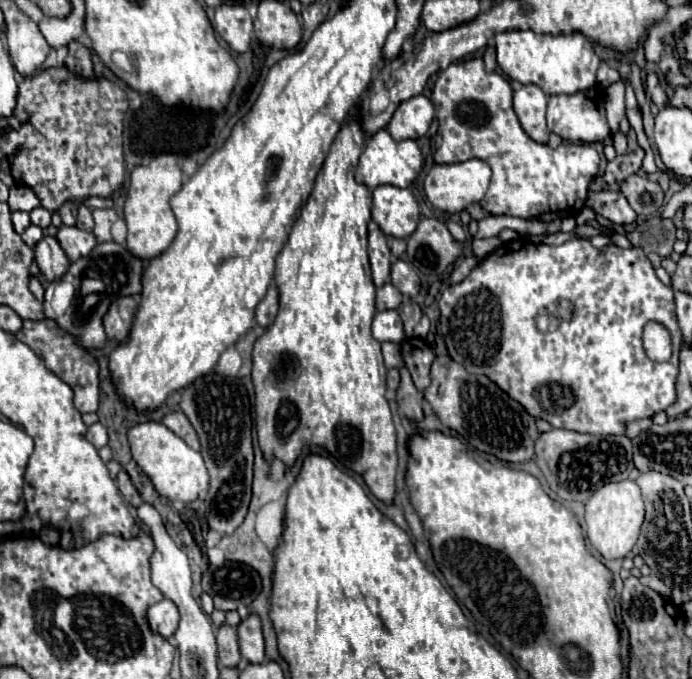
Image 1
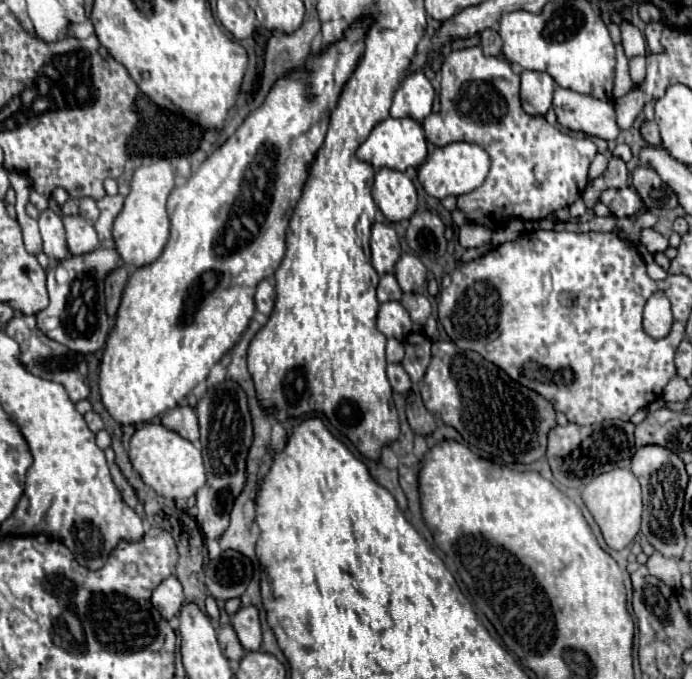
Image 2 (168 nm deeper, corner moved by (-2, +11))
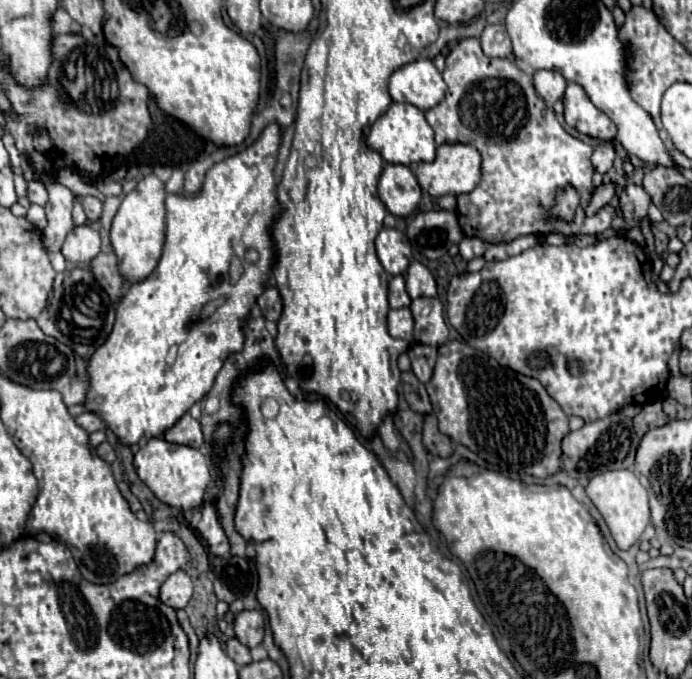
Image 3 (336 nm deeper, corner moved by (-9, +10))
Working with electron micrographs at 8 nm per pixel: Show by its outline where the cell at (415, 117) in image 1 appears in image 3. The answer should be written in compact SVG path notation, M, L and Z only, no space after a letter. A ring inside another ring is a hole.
M424 58L396 70L390 78L390 96L394 102L408 102L428 112L444 100L446 84L434 62Z

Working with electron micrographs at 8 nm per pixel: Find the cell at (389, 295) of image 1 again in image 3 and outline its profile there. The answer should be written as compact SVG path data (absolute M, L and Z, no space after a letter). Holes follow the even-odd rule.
M392 276L390 278L388 300L390 300L390 308L402 308L402 306L410 304L410 296L404 288L404 278L402 276Z

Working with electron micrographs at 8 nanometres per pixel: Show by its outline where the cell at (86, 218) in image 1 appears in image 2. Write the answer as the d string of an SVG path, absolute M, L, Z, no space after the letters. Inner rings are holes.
M83 197L83 199L79 201L79 211L81 211L81 215L83 215L87 221L91 221L91 223L99 217L97 203L95 203L95 199L91 199L91 197Z

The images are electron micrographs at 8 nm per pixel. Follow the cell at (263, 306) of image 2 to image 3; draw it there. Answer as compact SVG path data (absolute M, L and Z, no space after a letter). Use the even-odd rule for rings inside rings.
M268 286L264 290L264 294L258 298L258 308L262 310L266 320L278 322L278 318L282 314L282 298L280 298L276 286Z

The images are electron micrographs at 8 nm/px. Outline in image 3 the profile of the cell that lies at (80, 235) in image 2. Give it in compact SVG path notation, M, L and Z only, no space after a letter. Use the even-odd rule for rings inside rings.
M84 224L76 226L72 234L68 234L62 254L68 262L74 264L90 264L100 254L100 234L96 228Z

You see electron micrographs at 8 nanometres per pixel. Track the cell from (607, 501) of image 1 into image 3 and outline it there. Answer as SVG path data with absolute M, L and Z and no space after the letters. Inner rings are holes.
M620 468L620 470L606 470L604 474L598 474L592 478L592 482L586 488L588 498L602 514L604 522L608 524L612 538L620 550L628 550L638 542L644 528L650 522L650 508L648 508L648 492L636 478L634 468Z

